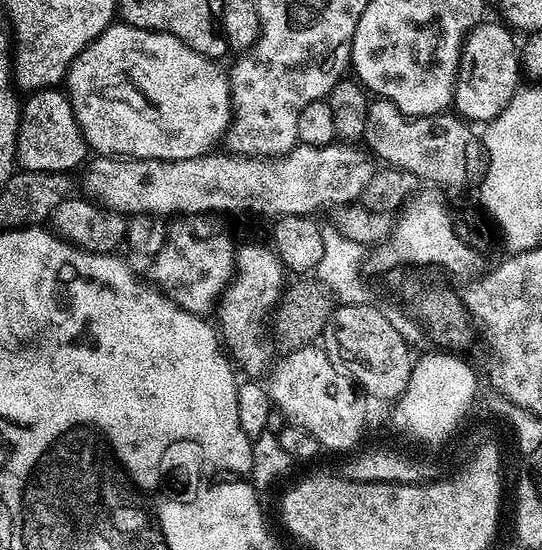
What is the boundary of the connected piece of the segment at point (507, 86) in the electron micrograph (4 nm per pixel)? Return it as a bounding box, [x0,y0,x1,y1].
[452,22,522,125]

